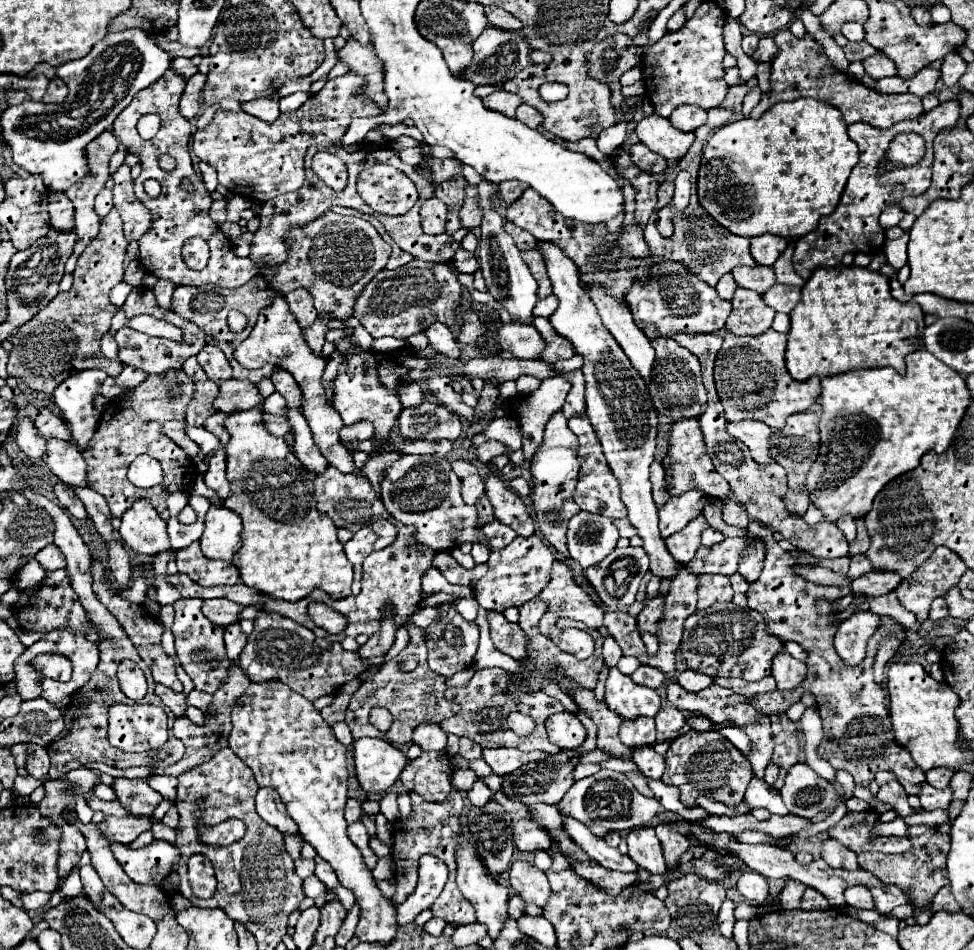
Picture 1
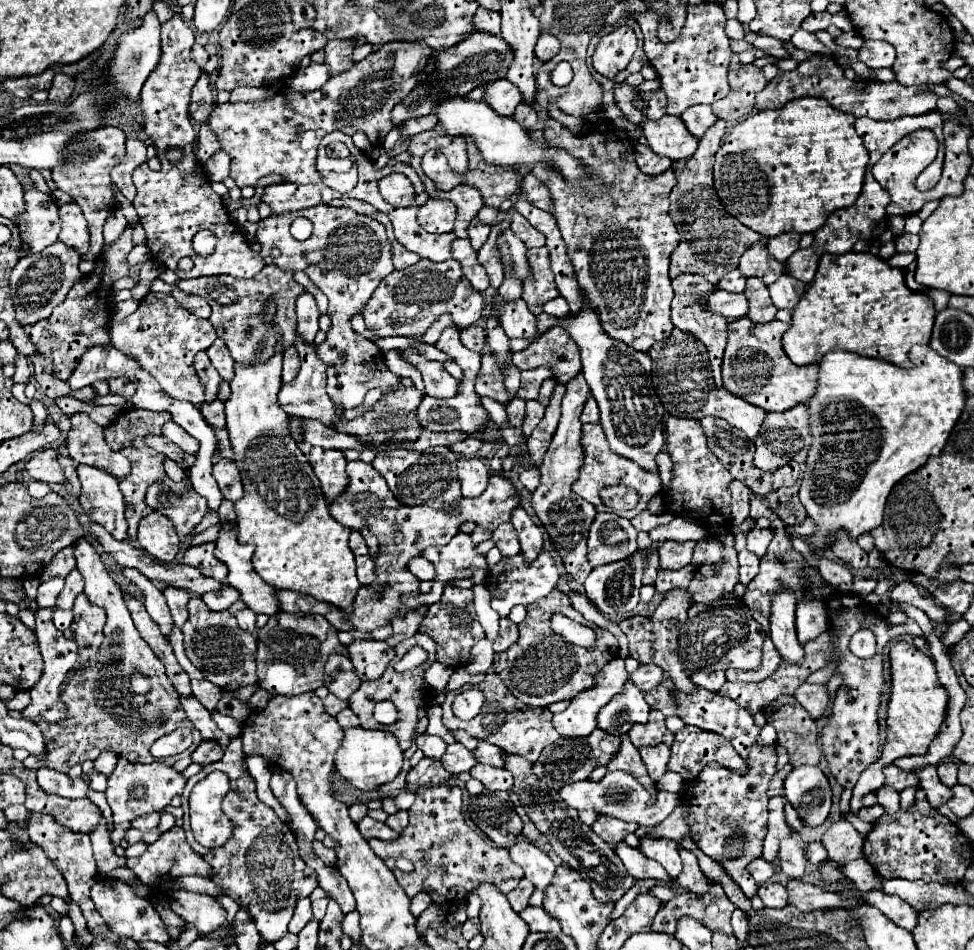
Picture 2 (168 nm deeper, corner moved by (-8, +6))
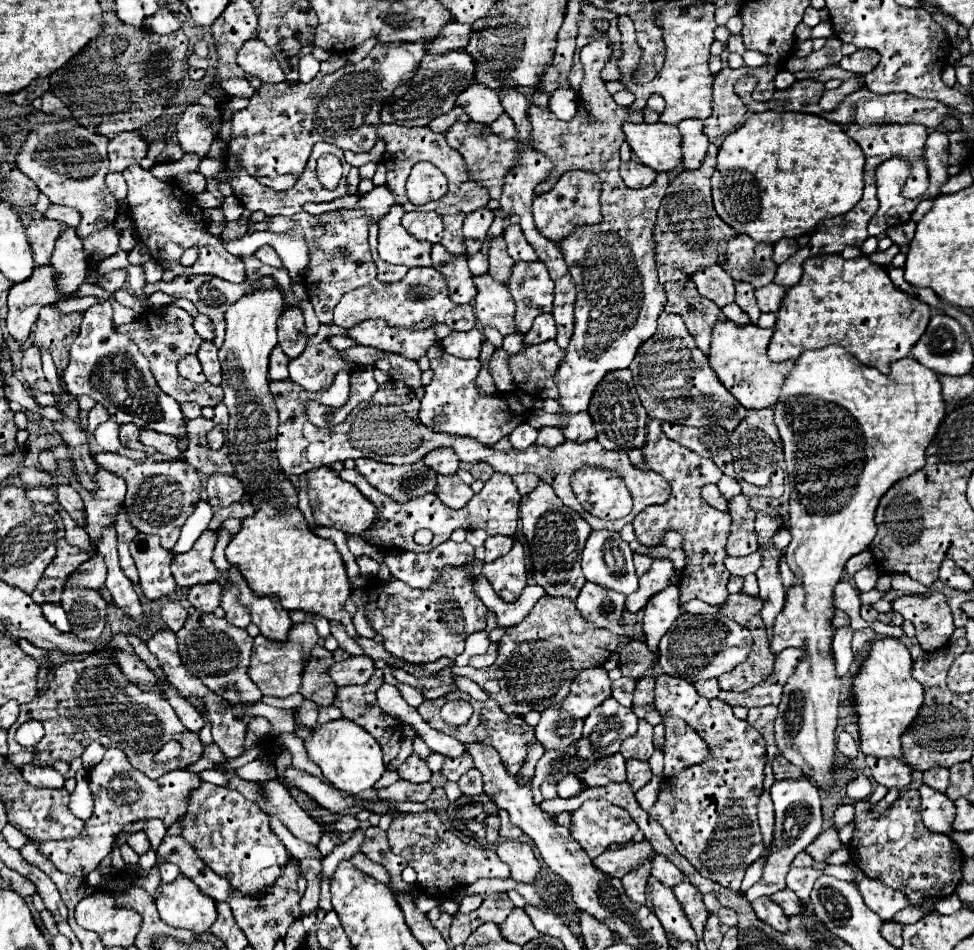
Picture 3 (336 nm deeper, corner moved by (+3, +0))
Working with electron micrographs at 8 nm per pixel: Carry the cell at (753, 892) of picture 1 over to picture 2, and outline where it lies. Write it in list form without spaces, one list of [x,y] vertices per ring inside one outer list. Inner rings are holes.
[[[765,882],[759,886],[759,898],[767,908],[785,908],[787,902],[787,890],[785,886],[777,882]]]

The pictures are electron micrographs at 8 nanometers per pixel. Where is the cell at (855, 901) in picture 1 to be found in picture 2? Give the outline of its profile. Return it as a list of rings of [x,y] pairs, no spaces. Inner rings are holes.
[[[869,892],[865,894],[867,902],[875,908],[879,908],[891,922],[895,922],[897,926],[905,928],[905,930],[913,930],[917,926],[917,910],[913,910],[905,900],[897,898],[897,896],[889,896],[885,892]]]

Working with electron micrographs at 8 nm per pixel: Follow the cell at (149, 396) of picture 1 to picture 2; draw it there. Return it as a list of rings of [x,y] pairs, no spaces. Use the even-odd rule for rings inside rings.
[[[129,410],[129,412],[123,412],[113,424],[109,424],[105,428],[105,440],[107,444],[115,450],[115,452],[121,452],[125,454],[125,458],[129,458],[131,462],[131,474],[127,478],[121,478],[119,480],[119,488],[125,496],[125,518],[129,522],[129,540],[135,540],[137,538],[137,526],[141,522],[141,518],[145,518],[151,508],[145,504],[145,492],[147,492],[147,486],[159,478],[165,476],[165,470],[163,470],[163,454],[155,452],[153,448],[149,448],[143,438],[149,436],[149,434],[161,434],[161,426],[165,422],[169,422],[169,414],[165,412],[149,412],[149,410]]]

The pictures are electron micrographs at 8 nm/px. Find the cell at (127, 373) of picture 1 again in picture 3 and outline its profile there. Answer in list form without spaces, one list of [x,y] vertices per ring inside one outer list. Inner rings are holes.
[[[96,402],[96,406],[90,410],[88,414],[88,432],[94,432],[98,424],[106,422],[110,418],[110,414],[104,410],[104,406],[100,402]]]

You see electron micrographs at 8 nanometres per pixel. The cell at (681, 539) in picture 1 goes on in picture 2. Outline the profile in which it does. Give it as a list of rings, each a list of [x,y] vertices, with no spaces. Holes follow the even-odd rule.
[[[661,542],[659,552],[659,570],[677,570],[691,564],[695,542]]]

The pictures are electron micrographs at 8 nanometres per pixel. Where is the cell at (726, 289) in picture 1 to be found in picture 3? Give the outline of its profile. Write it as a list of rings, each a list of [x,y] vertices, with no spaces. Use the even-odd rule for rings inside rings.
[[[718,264],[704,268],[704,270],[698,270],[692,276],[692,280],[698,286],[698,292],[704,298],[716,302],[720,308],[724,304],[734,302],[734,280]]]

